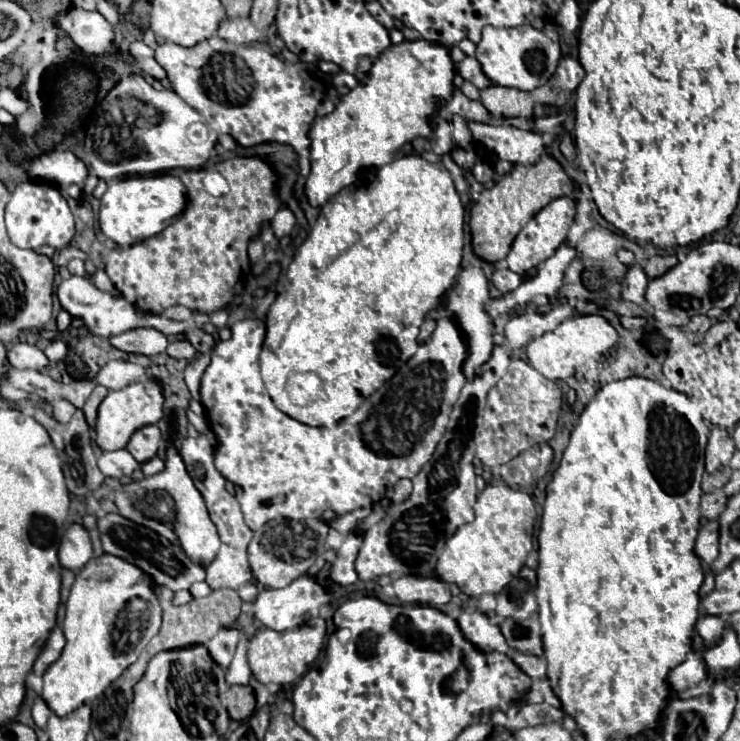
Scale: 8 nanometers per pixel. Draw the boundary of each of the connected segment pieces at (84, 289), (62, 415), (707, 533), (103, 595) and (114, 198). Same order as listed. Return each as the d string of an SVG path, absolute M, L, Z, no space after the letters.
M69 277L61 283L57 283L57 289L55 289L55 299L57 303L61 305L61 309L73 317L73 319L81 319L85 323L85 327L97 335L97 337L103 337L103 339L109 339L113 335L119 335L123 331L129 331L129 329L135 329L135 327L151 327L151 329L157 329L161 333L165 333L165 317L163 315L155 315L155 313L137 313L123 297L115 297L111 293L105 293L101 289L97 289L89 279L85 277Z
M65 399L55 401L55 405L53 405L53 415L55 415L55 419L61 421L61 423L69 421L69 417L73 415L73 411L75 411L75 407L73 407L69 401L65 401Z
M705 521L699 529L699 537L695 543L695 553L703 563L713 563L719 555L719 545L717 545L717 537L719 537L719 525L717 521Z
M103 555L95 561L91 561L89 565L85 565L83 569L79 569L75 573L75 581L67 593L67 601L65 601L65 619L63 619L63 633L67 639L67 645L63 649L63 653L59 655L59 659L55 663L51 663L47 667L47 671L43 673L43 691L41 697L47 703L47 707L63 717L73 713L77 707L81 705L89 705L91 701L95 701L113 681L117 681L117 677L121 677L121 673L139 657L141 647L145 645L145 639L139 639L135 645L131 645L131 641L127 639L127 627L131 625L157 625L153 621L153 617L149 615L149 609L157 607L157 597L153 593L153 583L149 581L149 577L145 577L141 573L141 569L136 565L121 561L117 557L109 557Z
M159 173L147 177L115 179L107 185L109 187L101 197L97 221L101 233L121 247L135 245L161 233L161 229L165 229L181 213L181 209L185 209L185 185L175 175Z

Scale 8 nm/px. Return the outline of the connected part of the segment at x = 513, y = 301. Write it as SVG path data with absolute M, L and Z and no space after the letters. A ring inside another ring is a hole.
M561 245L553 257L539 263L539 269L533 277L525 279L515 291L503 295L501 299L495 299L491 303L493 313L507 315L515 309L523 309L535 295L555 295L563 285L563 271L565 267L577 257L575 249L569 249L567 245Z

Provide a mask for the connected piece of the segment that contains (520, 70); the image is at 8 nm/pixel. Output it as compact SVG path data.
M485 25L481 31L481 41L477 43L475 59L481 63L485 77L493 85L533 91L555 73L555 67L561 59L561 47L531 25L521 25L513 29L497 29Z

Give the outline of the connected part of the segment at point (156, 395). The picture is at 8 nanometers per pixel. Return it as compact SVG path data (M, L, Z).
M137 381L133 385L127 385L121 391L109 391L107 397L101 401L95 421L95 443L103 451L117 451L123 449L129 441L129 437L147 425L155 425L163 417L163 393L161 385L155 381Z

